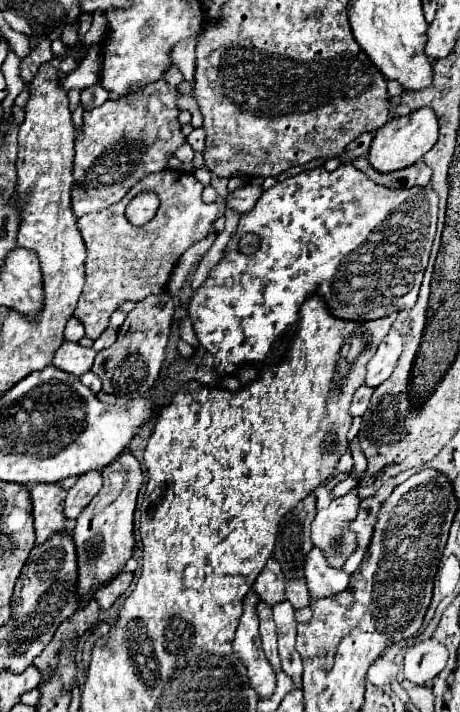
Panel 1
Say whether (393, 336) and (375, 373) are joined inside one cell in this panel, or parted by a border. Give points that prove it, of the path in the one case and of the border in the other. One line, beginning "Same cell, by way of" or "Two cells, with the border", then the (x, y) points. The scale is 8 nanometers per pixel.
Same cell, by way of (391, 352), (374, 372)

